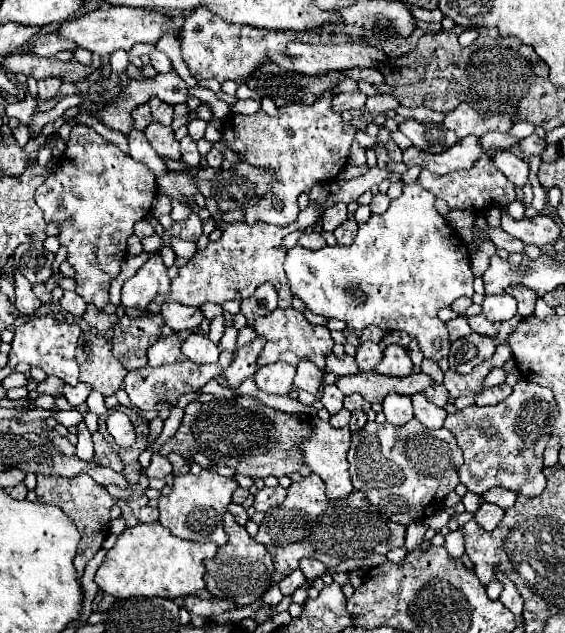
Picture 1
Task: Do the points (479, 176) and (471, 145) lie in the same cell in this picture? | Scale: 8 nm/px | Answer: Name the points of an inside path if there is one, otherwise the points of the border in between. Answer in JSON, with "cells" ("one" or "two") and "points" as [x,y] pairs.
{"cells":"two","points":[[423,168],[433,171],[434,173],[436,173],[436,175],[445,175],[457,170],[471,169],[483,156],[489,157],[491,160],[493,160]]}

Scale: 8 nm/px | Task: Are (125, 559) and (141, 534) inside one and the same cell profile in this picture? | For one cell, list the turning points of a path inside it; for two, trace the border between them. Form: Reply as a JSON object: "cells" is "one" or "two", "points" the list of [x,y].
{"cells":"one","points":[[127,545]]}

